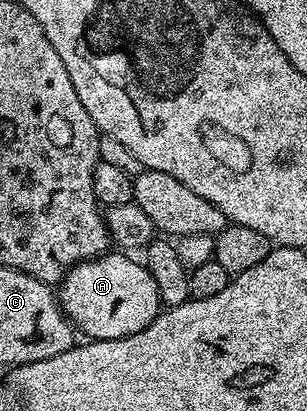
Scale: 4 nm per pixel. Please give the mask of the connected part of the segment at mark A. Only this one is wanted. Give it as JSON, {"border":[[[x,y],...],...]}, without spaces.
{"border":[[[112,249],[96,256],[95,259],[83,259],[80,263],[75,263],[60,280],[58,284],[60,307],[81,336],[84,334],[89,340],[117,339],[130,333],[142,333],[142,329],[146,329],[146,325],[150,325],[150,321],[154,321],[160,314],[162,304],[158,297],[158,285],[147,266],[136,259],[139,258]]]}

